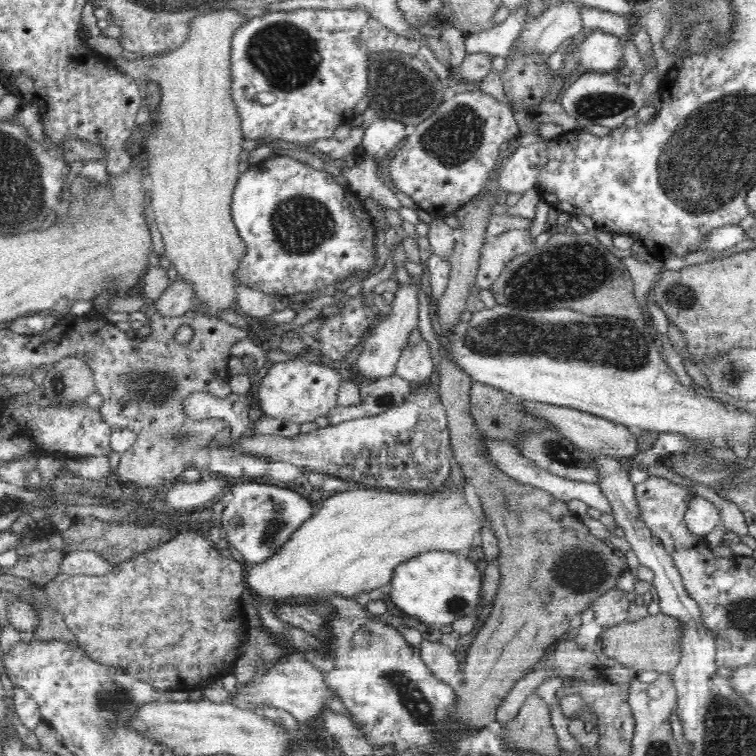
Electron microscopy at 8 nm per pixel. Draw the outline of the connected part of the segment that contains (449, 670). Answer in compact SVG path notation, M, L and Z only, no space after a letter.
M423 640L420 647L421 660L432 676L444 681L447 685L462 682L463 677L459 672L461 666L459 666L458 658L448 645Z

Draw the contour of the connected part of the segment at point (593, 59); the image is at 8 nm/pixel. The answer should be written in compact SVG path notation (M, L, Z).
M599 28L585 34L578 49L580 62L588 71L610 73L622 65L622 37Z

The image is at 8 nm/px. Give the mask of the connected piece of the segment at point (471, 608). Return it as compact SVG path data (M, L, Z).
M433 550L398 564L392 572L390 586L390 600L406 618L414 618L428 628L441 628L475 611L481 599L482 576L465 553Z

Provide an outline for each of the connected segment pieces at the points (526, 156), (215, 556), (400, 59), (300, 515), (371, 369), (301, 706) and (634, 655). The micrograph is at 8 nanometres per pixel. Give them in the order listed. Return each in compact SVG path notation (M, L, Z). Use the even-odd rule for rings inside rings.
M534 144L515 148L497 179L502 196L520 195L535 188L540 168L548 162L547 144Z
M191 529L183 533L173 533L173 538L166 544L161 544L156 548L134 555L128 558L126 562L115 565L112 572L100 576L86 576L76 574L70 576L60 572L47 584L48 594L52 606L56 607L63 615L63 620L68 629L78 637L79 646L84 648L87 656L97 664L108 666L109 668L117 668L121 672L126 672L130 676L136 677L144 683L152 685L158 691L189 691L191 695L197 693L197 689L204 680L222 679L226 675L230 675L236 667L239 660L239 649L242 630L248 630L248 624L241 612L241 600L243 590L247 587L241 575L242 564L235 559L223 558L215 549L208 533L205 529Z
M379 52L369 58L369 89L366 94L369 108L372 108L380 119L393 119L402 122L405 126L417 126L430 117L435 108L442 102L447 85L440 82L436 73L419 55L404 55L394 52Z
M264 481L238 484L232 488L232 494L232 501L225 507L219 525L226 542L238 549L249 564L268 560L312 514L313 506L304 496ZM234 518L239 518L239 522L232 522Z
M417 274L408 275L412 280L414 279L414 282L398 283L398 288L396 292L394 292L393 301L390 304L391 311L382 321L375 324L371 335L365 340L364 348L359 354L356 365L356 372L358 373L359 378L366 381L379 381L394 376L398 359L408 345L408 336L412 334L412 330L418 327L418 306L420 306L419 295L422 290L421 283L425 286L425 281L420 278L420 276L417 276Z
M296 652L277 663L257 683L248 682L243 689L237 692L236 698L229 702L237 699L242 702L251 702L255 706L269 704L274 708L286 710L296 717L302 730L310 733L310 718L322 715L323 710L328 706L328 700L337 696L335 690L326 684L325 675L326 673L322 673L318 667L314 667L308 661L306 653Z
M663 613L657 616L646 616L638 622L627 621L624 624L612 626L603 634L604 653L632 672L654 670L672 674L682 660L681 641L684 640L684 625L678 619Z

